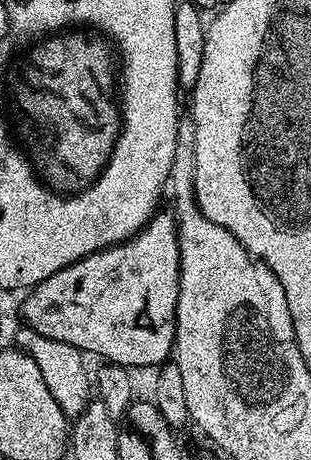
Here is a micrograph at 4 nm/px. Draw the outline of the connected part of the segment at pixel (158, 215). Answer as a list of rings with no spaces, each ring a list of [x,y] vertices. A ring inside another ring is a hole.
[[[167,210],[156,211],[155,215],[148,220],[146,226],[136,236],[130,236],[124,244],[115,244],[112,248],[102,248],[100,252],[89,254],[61,270],[57,274],[49,274],[26,293],[23,300],[23,321],[26,327],[32,328],[37,334],[45,334],[45,338],[53,338],[57,342],[69,342],[69,346],[78,348],[84,354],[92,352],[100,356],[100,361],[108,364],[135,370],[135,368],[151,368],[164,363],[172,355],[175,346],[175,311],[177,310],[177,294],[179,293],[179,226],[175,222],[174,215]]]

